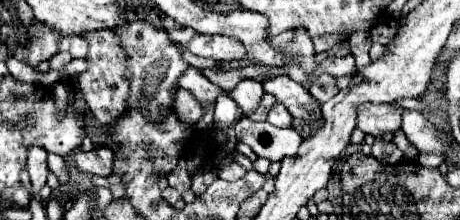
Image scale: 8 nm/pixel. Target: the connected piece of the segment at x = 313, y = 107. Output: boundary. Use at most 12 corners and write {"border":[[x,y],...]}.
{"border":[[290,77],[264,83],[292,117],[320,121],[320,105]]}

